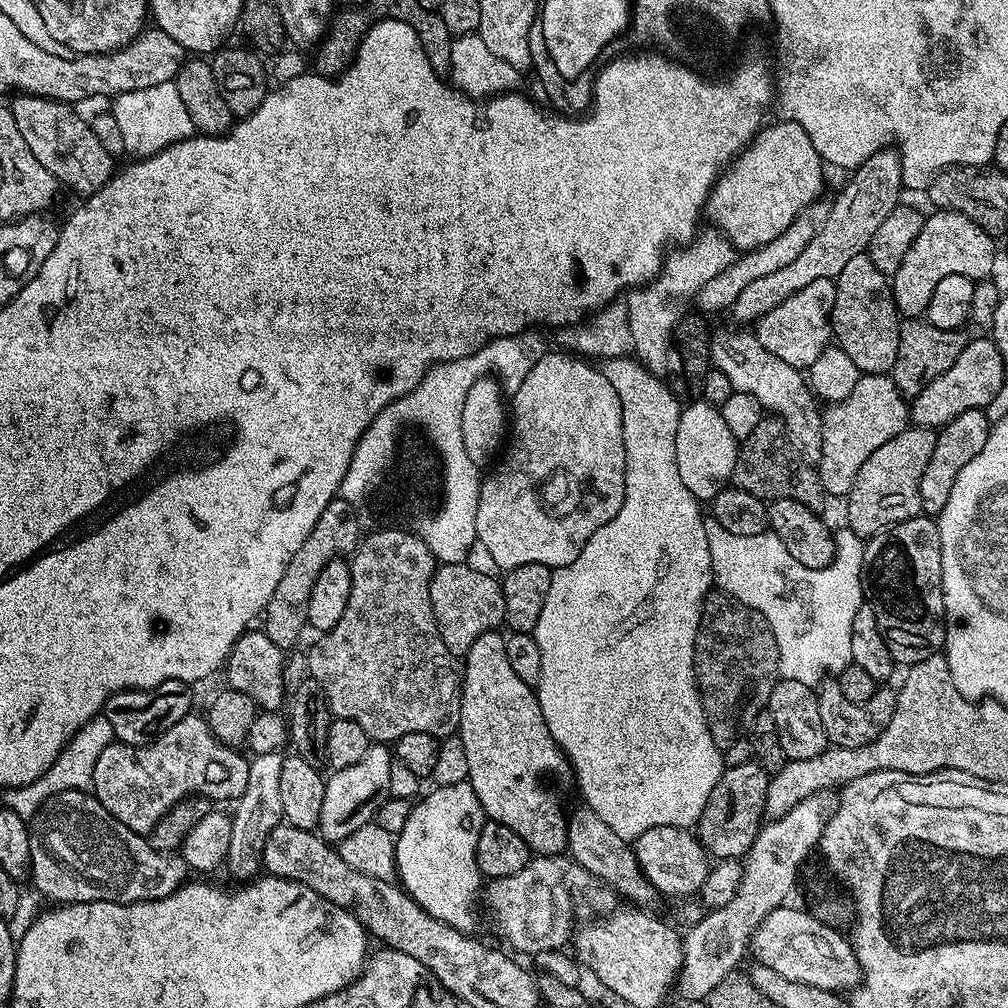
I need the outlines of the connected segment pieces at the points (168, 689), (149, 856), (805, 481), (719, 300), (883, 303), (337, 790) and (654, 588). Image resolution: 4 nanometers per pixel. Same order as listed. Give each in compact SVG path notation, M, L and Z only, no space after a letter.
M167 680L153 688L133 688L127 692L115 692L104 704L103 715L114 726L116 740L122 744L143 746L157 740L170 726L174 726L192 708L192 691L182 680Z
M66 790L52 796L44 803L34 817L34 831L30 838L33 884L48 900L57 905L81 904L82 902L118 902L137 904L147 900L166 898L174 894L189 879L190 869L180 854L169 854L154 850L147 835L122 826L102 802L98 802L91 791Z
M776 418L760 420L758 426L754 426L754 434L739 441L732 480L735 487L765 502L794 498L794 502L802 502L802 506L820 512L826 501L819 471L792 447L781 421Z
M827 199L816 200L810 206L806 206L806 210L802 210L802 214L798 214L798 218L778 238L774 238L774 242L766 242L761 248L753 248L751 252L743 253L730 266L726 266L726 270L722 270L722 274L718 274L718 278L714 278L709 284L702 286L702 290L694 297L694 303L701 308L697 309L704 314L720 312L723 308L724 311L731 309L738 294L742 294L742 290L746 290L746 286L750 286L750 282L763 278L765 274L774 274L777 270L785 268L789 262L794 262L794 258L798 258L798 254L802 254L802 250L806 250L806 245L814 238L814 234L818 234L818 230L822 230L826 218L830 218L831 209L832 205Z
M865 254L850 258L850 262L846 262L842 274L836 276L835 282L836 297L832 307L832 336L835 343L854 362L860 373L869 376L882 376L891 373L894 358L898 358L898 334L902 317L896 311L889 277L883 276L878 270L878 266L874 266L874 262L870 262L870 258Z
M376 742L368 747L365 756L354 766L346 766L346 770L335 770L326 780L326 798L322 798L322 818L318 829L319 835L329 842L339 842L362 826L373 823L378 806L389 798L390 766L394 756L388 752L383 743Z
M633 357L609 358L601 365L603 377L614 387L618 394L619 405L622 406L623 444L626 446L626 486L624 487L623 504L602 526L590 536L590 541L582 548L578 558L570 563L568 570L568 590L550 590L549 597L542 608L538 626L532 635L538 642L538 650L542 654L542 674L535 685L536 697L542 706L542 718L546 718L546 726L554 738L554 742L563 750L572 765L574 782L580 786L584 795L583 803L614 834L623 840L635 842L646 830L654 830L654 826L678 826L691 829L697 823L706 806L706 798L710 798L710 790L718 782L726 767L725 753L710 738L710 730L706 726L704 711L700 705L700 689L696 684L696 638L700 625L700 613L704 607L704 598L713 591L714 581L710 566L710 546L706 537L705 515L700 508L701 503L694 498L690 490L683 485L679 477L677 464L677 430L682 423L680 404L677 398L654 376L652 376Z

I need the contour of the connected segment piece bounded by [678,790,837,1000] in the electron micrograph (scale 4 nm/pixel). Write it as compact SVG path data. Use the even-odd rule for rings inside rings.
M831 791L816 792L810 798L798 802L789 812L782 814L776 820L768 820L760 829L760 833L754 838L748 855L743 857L744 877L740 883L740 889L734 898L730 898L725 904L713 907L713 912L705 911L698 923L691 925L683 933L684 949L682 950L682 966L680 967L680 979L678 992L685 1000L704 1000L722 978L733 975L736 968L743 962L744 956L749 955L750 939L752 932L770 910L781 907L784 900L792 892L796 884L796 875L804 864L804 859L819 845L824 833L824 821L831 816L836 808L837 797Z

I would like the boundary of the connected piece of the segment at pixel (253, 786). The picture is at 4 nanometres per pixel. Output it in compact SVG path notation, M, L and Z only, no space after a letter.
M279 751L252 756L248 761L250 778L246 778L246 790L234 802L236 813L231 813L232 833L226 869L233 876L233 881L247 882L259 877L262 872L262 850L266 850L266 838L274 826L285 823L282 810L281 775L284 756Z

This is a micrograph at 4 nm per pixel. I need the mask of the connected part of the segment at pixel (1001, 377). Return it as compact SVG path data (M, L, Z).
M991 338L969 339L962 354L958 354L954 366L950 366L946 374L934 378L934 382L930 382L917 396L911 397L911 423L917 428L939 430L958 418L958 414L966 414L966 410L987 409L1005 383L1006 370L1002 366L1002 354L998 354L995 342Z

